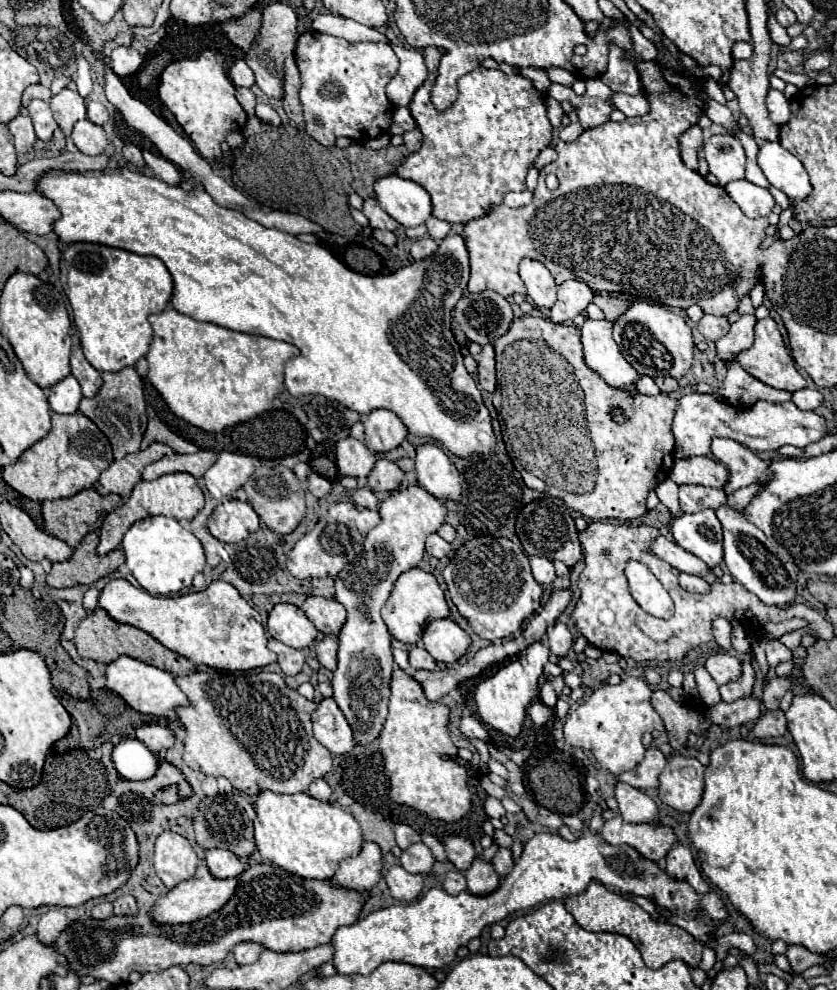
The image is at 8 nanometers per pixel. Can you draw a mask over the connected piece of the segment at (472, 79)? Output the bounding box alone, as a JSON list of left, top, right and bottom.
[397,47,551,225]

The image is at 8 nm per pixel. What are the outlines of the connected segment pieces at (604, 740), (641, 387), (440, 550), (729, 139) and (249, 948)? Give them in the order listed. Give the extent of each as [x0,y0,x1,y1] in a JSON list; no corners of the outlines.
[[565,677,663,775],[635,375,661,395],[425,533,451,559],[703,135,745,185],[233,943,263,965]]

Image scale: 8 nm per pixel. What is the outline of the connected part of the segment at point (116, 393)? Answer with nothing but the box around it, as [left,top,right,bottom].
[79,367,147,460]

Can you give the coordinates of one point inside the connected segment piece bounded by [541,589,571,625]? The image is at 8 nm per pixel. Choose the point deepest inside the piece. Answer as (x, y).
(558, 602)

